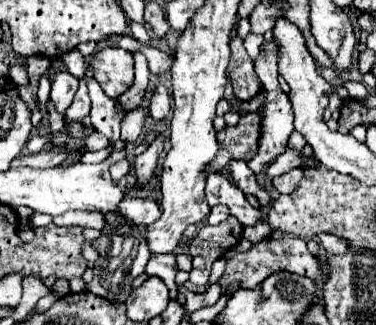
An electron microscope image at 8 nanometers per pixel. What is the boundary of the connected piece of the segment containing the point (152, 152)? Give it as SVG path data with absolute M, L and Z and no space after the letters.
M158 134L156 140L148 146L148 150L144 150L142 154L136 156L136 160L134 160L134 170L136 170L138 182L150 180L150 176L154 174L154 168L156 168L156 164L158 164L158 158L160 158L162 148L164 148L164 136Z

